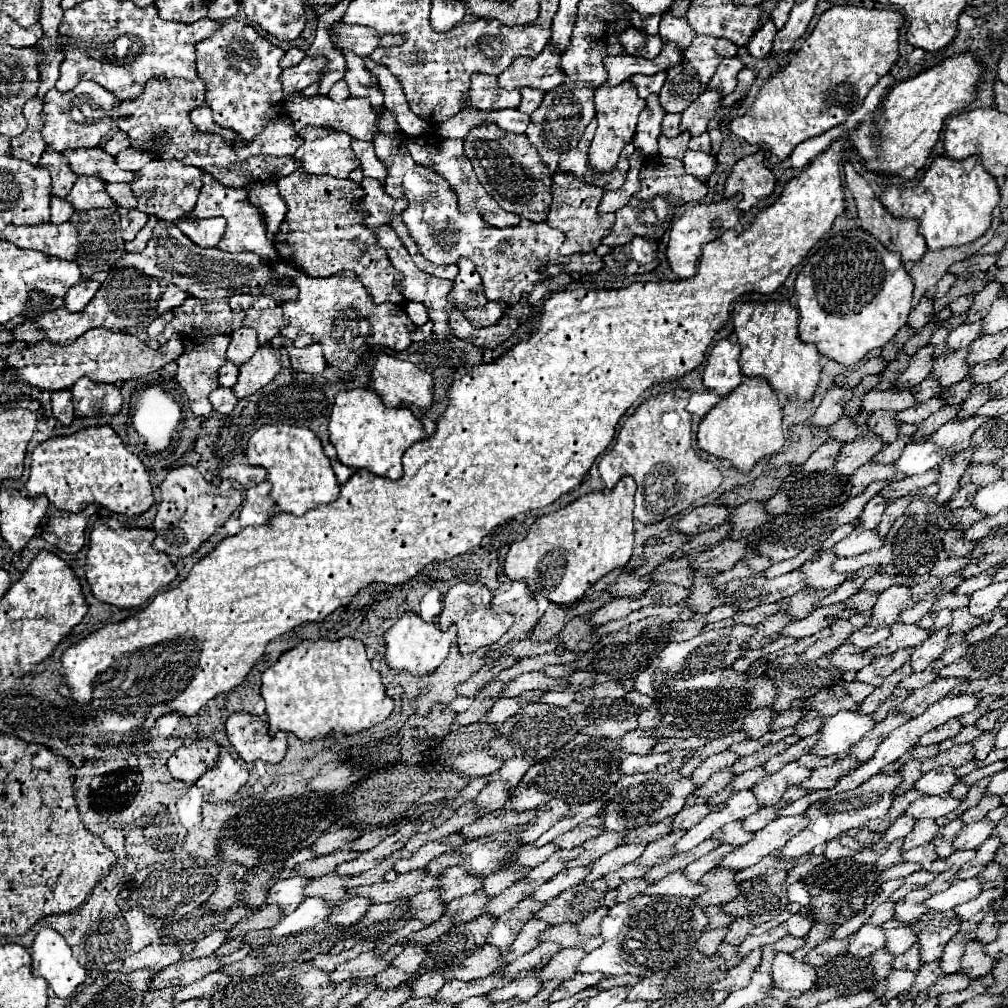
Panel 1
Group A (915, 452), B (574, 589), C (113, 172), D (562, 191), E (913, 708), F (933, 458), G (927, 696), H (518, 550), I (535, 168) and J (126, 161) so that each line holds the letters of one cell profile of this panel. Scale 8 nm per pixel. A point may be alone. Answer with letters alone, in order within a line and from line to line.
A F
B H
C
D
E G
I
J

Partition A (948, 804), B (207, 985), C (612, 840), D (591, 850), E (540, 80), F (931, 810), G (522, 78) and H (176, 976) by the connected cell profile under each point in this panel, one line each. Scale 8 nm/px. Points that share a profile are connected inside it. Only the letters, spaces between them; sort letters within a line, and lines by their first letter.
A F
B
C D
E G
H

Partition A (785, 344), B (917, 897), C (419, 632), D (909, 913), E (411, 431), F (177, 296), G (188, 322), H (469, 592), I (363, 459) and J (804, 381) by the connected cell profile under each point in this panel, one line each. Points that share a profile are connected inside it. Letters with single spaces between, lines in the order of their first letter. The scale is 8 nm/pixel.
A J
B D
C
E I
F
G
H

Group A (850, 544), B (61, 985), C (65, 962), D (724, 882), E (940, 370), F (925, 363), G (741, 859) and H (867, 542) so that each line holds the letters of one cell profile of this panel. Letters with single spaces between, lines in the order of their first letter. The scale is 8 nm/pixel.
A H
B C
D
E
F
G

